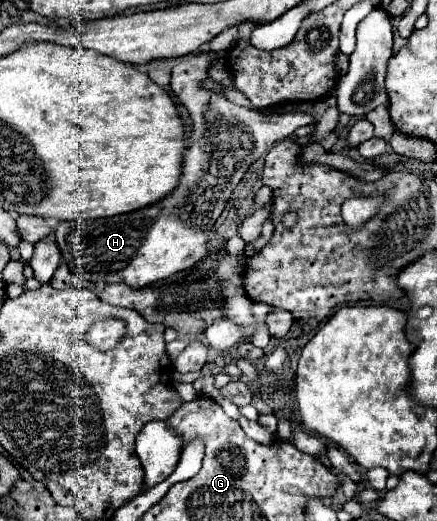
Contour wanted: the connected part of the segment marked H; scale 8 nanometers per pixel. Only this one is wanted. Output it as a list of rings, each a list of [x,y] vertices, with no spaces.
[[[191,53],[177,61],[171,75],[171,91],[189,111],[193,131],[183,155],[179,185],[161,201],[105,219],[93,221],[61,221],[55,227],[55,241],[63,261],[71,273],[93,283],[127,283],[129,287],[145,287],[165,279],[181,269],[193,267],[207,255],[205,243],[219,219],[233,189],[243,179],[251,163],[255,163],[277,141],[287,139],[297,127],[311,125],[313,117],[303,113],[259,113],[239,107],[221,93],[203,87],[219,53]]]

